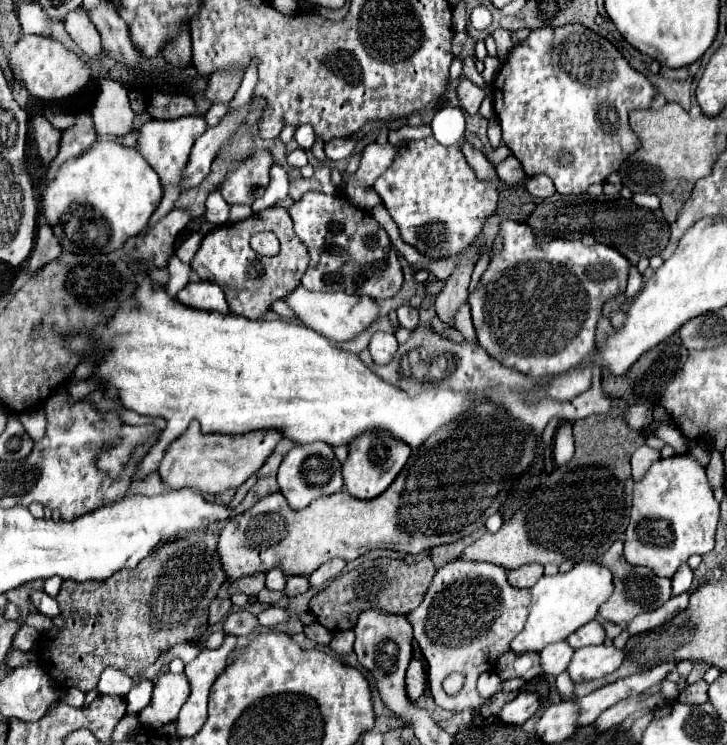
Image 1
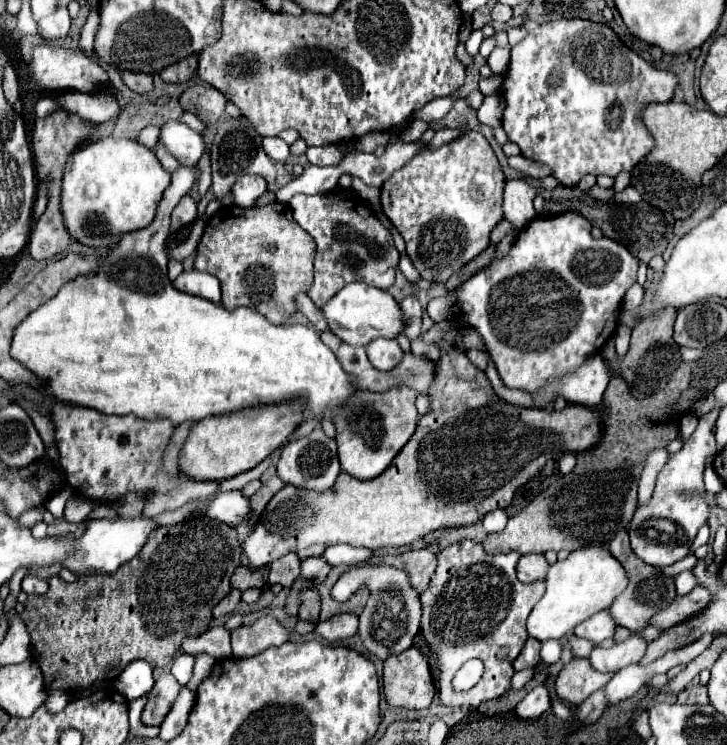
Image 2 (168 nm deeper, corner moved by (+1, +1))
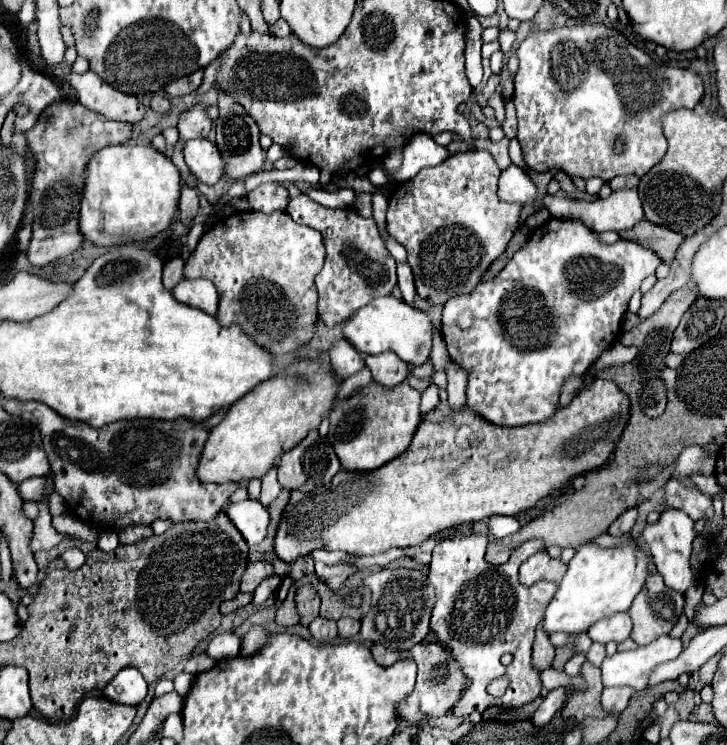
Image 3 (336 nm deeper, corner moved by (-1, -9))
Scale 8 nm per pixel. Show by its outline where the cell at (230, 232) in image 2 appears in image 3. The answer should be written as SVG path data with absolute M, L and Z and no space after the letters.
M236 211L230 217L218 219L200 239L196 251L184 265L186 279L210 279L220 295L218 321L222 325L238 323L252 339L266 345L274 355L296 351L314 335L314 323L318 319L316 303L318 293L314 285L316 273L322 269L326 251L322 235L312 227L298 225L286 211L274 211L270 215L256 211Z

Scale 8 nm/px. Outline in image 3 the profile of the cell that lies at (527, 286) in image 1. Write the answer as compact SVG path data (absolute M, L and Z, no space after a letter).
M550 219L546 225L538 227L532 237L526 241L524 247L520 247L514 257L508 261L508 265L492 279L486 283L480 283L476 287L476 291L468 293L468 295L458 295L456 299L448 299L448 303L444 303L444 311L442 311L442 335L444 341L448 345L448 353L450 357L462 365L468 371L468 407L476 413L480 413L484 419L496 423L496 425L528 425L528 423L540 423L550 419L556 411L558 411L558 399L560 399L560 391L562 385L568 377L582 377L586 375L586 371L590 369L590 365L594 365L594 361L600 357L600 353L604 349L608 349L612 343L618 341L620 337L620 325L622 325L622 317L628 309L628 301L634 295L634 291L640 289L640 283L652 275L656 271L656 267L662 261L656 257L654 251L634 243L634 241L616 241L614 245L604 245L598 241L596 233L592 229L588 229L584 223L578 221L564 221L564 219Z

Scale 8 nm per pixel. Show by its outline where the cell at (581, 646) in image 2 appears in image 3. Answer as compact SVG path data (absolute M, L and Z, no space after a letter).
M592 643L592 647L590 647L588 653L586 653L586 661L590 661L590 663L596 665L596 667L600 667L600 663L604 661L604 657L606 657L606 653L604 653L604 645L600 645L600 643Z

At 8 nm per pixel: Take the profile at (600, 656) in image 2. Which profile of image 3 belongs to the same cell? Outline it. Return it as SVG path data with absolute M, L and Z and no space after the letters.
M668 635L652 641L646 647L638 647L634 651L616 653L606 657L602 663L602 683L604 685L628 685L632 689L644 689L648 681L648 671L652 671L658 663L676 659L682 651L680 639L672 639Z

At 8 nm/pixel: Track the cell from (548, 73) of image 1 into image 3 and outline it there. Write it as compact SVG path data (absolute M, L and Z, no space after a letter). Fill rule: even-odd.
M576 25L576 27L562 27L562 29L554 29L554 31L538 31L528 35L520 47L516 49L516 55L520 59L520 67L516 73L516 89L514 89L514 105L516 105L516 113L518 113L518 133L516 139L522 145L522 157L526 161L528 167L532 167L534 171L550 171L550 169L560 169L570 177L582 177L582 179L590 179L590 177L600 177L602 181L610 181L618 175L636 175L642 177L646 175L656 163L662 161L662 157L666 155L668 143L662 135L662 127L660 127L660 117L668 111L674 109L694 109L694 105L700 103L702 95L704 95L704 87L702 87L702 79L690 71L690 69L676 69L676 67L664 67L654 63L646 53L642 53L638 47L634 47L622 33L618 33L616 29L610 29L606 25ZM622 143L624 151L616 153L616 145Z

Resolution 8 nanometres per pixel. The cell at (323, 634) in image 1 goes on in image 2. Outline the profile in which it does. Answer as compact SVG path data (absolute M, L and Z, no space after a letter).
M304 589L300 593L300 611L298 619L308 619L308 621L318 621L318 611L320 611L320 595L316 589Z

